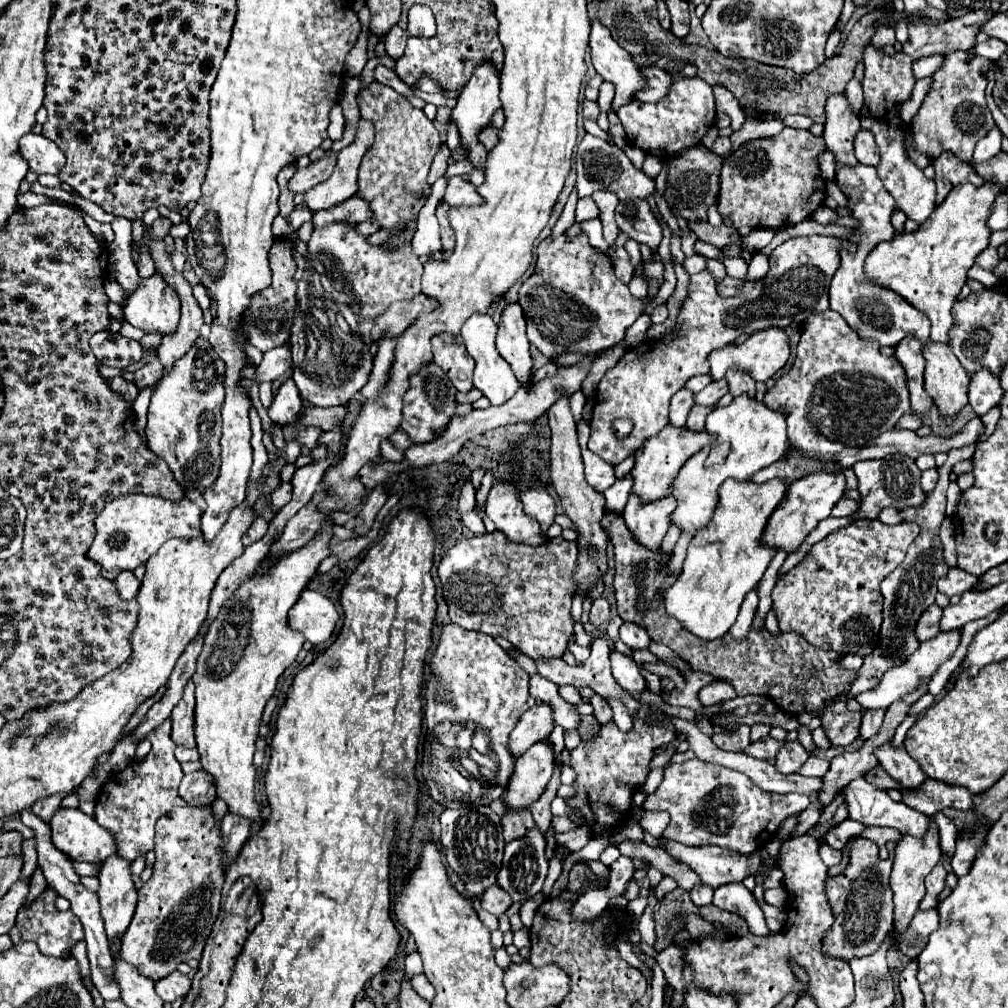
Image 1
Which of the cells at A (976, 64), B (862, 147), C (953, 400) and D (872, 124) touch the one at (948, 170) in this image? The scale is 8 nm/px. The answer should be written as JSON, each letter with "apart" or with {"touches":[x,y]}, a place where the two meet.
{"A":{"touches":[954,154]},"B":"apart","C":"apart","D":{"touches":[935,191]}}

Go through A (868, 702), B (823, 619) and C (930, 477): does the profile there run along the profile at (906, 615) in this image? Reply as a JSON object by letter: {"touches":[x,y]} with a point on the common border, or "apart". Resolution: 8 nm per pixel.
{"A":{"touches":[886,671]},"B":{"touches":[888,574]},"C":{"touches":[936,482]}}

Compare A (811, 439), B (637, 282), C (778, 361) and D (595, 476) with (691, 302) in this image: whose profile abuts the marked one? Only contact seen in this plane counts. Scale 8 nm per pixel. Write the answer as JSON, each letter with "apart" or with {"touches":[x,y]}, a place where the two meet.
{"A":{"touches":[814,313]},"B":"apart","C":{"touches":[713,350]},"D":{"touches":[600,457]}}

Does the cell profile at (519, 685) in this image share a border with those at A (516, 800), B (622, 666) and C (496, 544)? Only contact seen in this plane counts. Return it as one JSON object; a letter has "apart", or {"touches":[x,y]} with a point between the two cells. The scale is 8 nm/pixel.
{"A":{"touches":[512,771]},"B":"apart","C":{"touches":[471,630]}}

